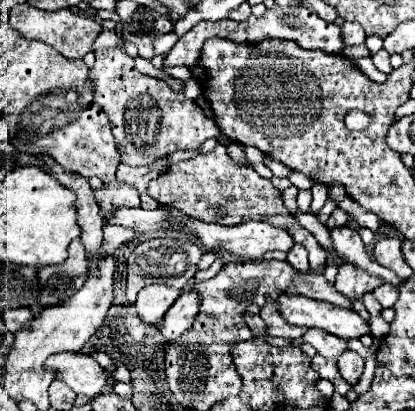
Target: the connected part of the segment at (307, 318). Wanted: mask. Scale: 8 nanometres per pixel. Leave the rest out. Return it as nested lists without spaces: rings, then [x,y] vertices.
[[[282,295],[276,303],[280,305],[282,317],[292,325],[318,327],[346,341],[370,335],[368,323],[352,309],[324,301],[312,301],[308,297],[286,297],[286,295]]]

